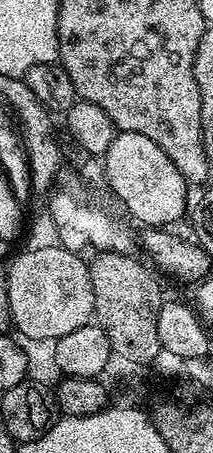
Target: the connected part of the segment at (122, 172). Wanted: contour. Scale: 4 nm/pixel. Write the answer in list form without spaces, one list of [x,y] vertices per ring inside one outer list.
[[[119,132],[113,136],[101,161],[114,199],[119,204],[123,203],[128,214],[133,219],[140,220],[140,225],[162,228],[174,225],[171,223],[182,216],[184,219],[189,208],[189,185],[181,170],[173,166],[169,154],[165,154],[165,150],[161,150],[161,146],[153,142],[153,138],[145,138],[145,134]]]

